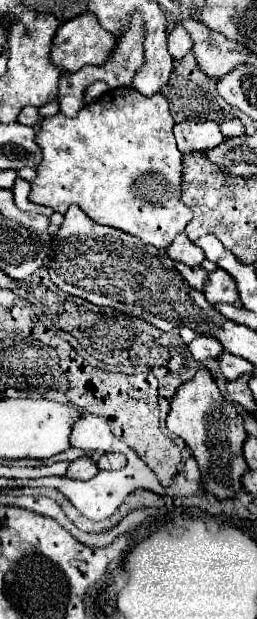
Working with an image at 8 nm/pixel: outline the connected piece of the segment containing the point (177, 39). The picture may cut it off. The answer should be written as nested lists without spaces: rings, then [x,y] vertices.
[[[175,23],[175,27],[173,27],[171,33],[167,35],[167,39],[169,39],[169,53],[171,53],[171,57],[177,59],[177,61],[183,59],[183,57],[191,51],[191,47],[193,47],[191,37],[187,35],[187,31],[183,29],[181,23]]]

